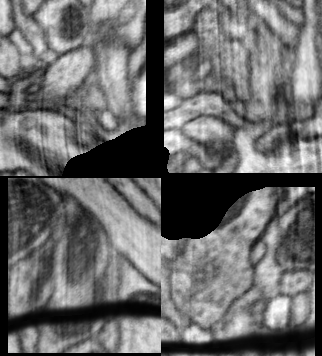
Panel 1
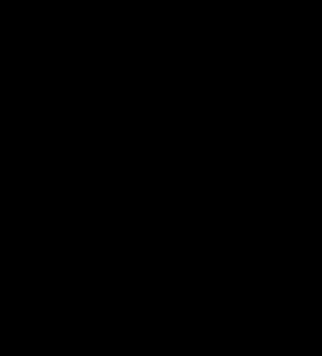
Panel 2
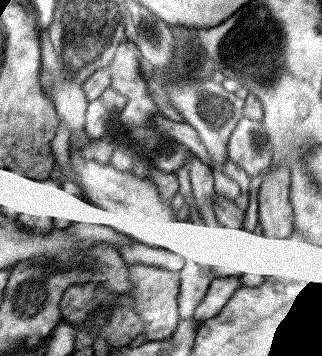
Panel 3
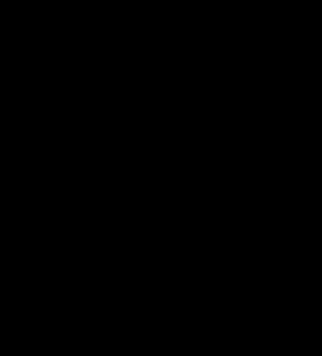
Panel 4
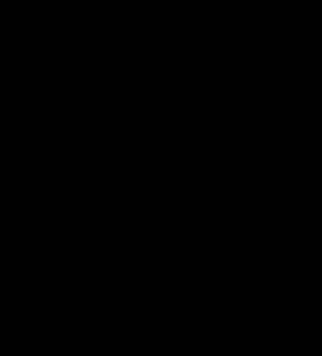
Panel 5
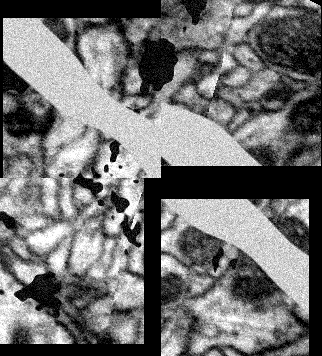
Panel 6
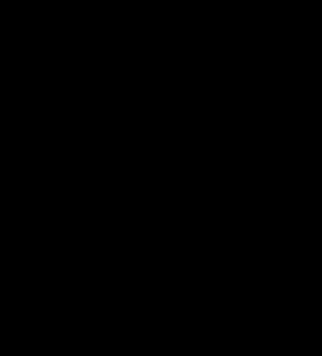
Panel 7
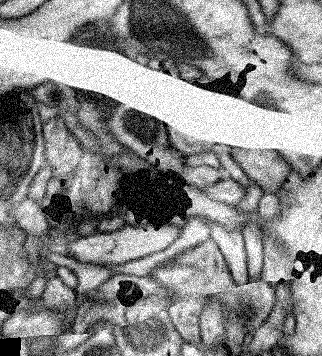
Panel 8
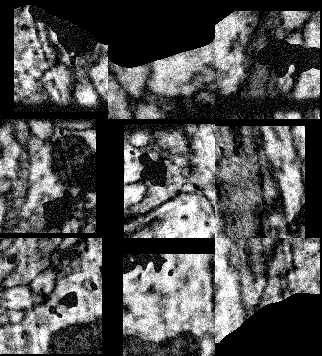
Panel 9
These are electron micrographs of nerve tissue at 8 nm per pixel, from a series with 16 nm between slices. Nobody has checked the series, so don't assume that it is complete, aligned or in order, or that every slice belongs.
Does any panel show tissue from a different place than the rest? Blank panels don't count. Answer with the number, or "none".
9

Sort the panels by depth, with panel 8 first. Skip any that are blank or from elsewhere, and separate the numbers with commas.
8, 3, 1, 6

